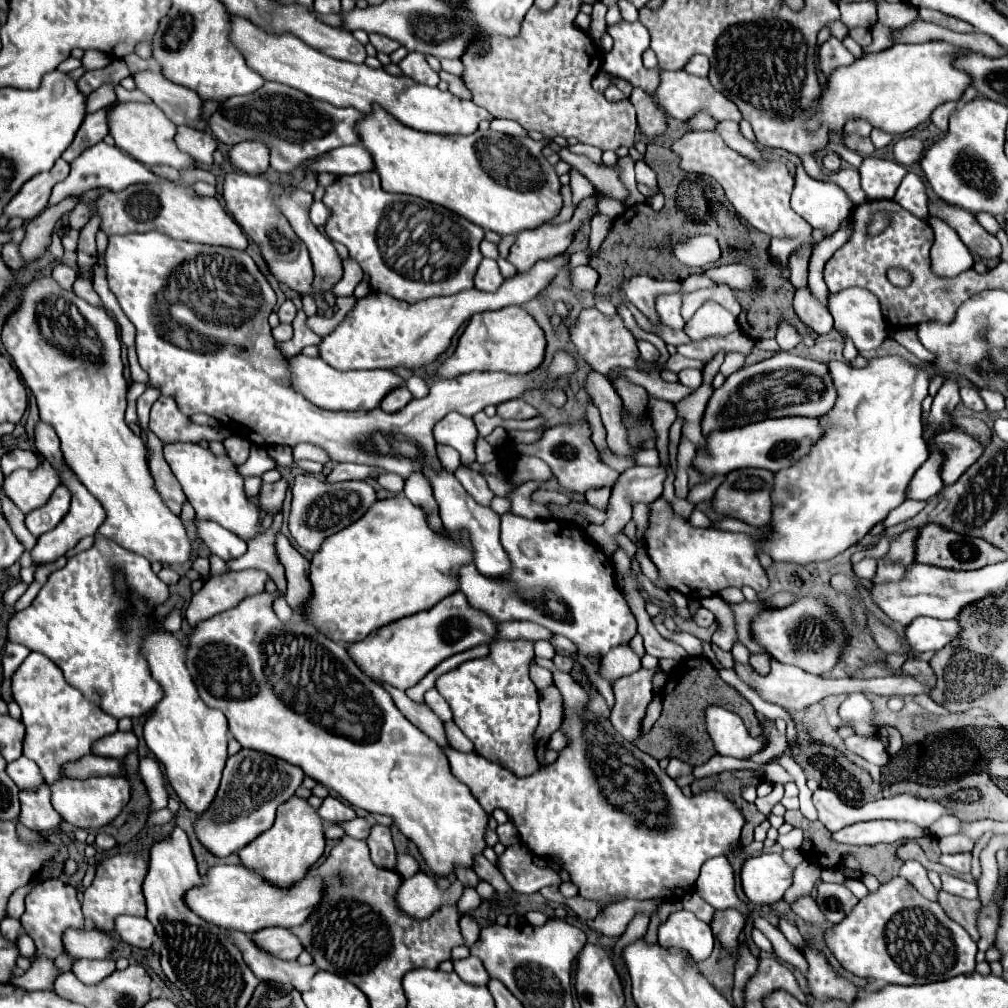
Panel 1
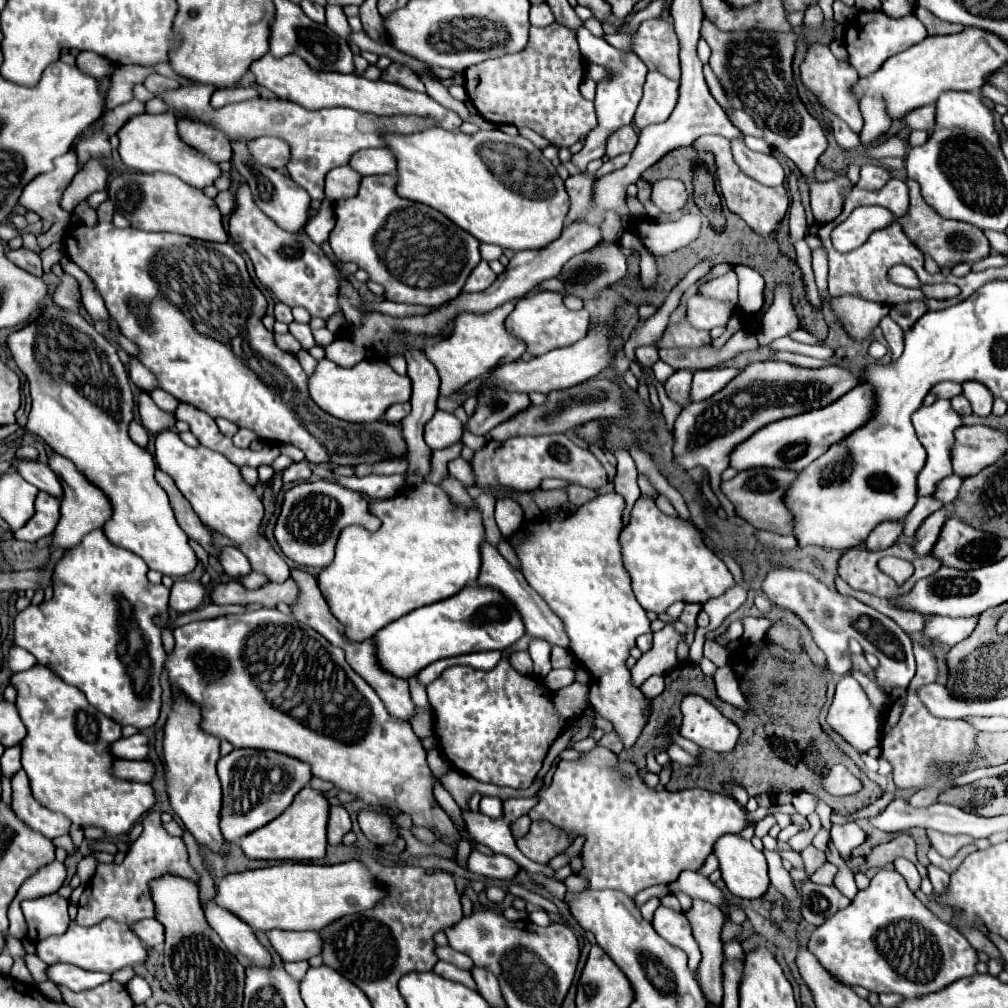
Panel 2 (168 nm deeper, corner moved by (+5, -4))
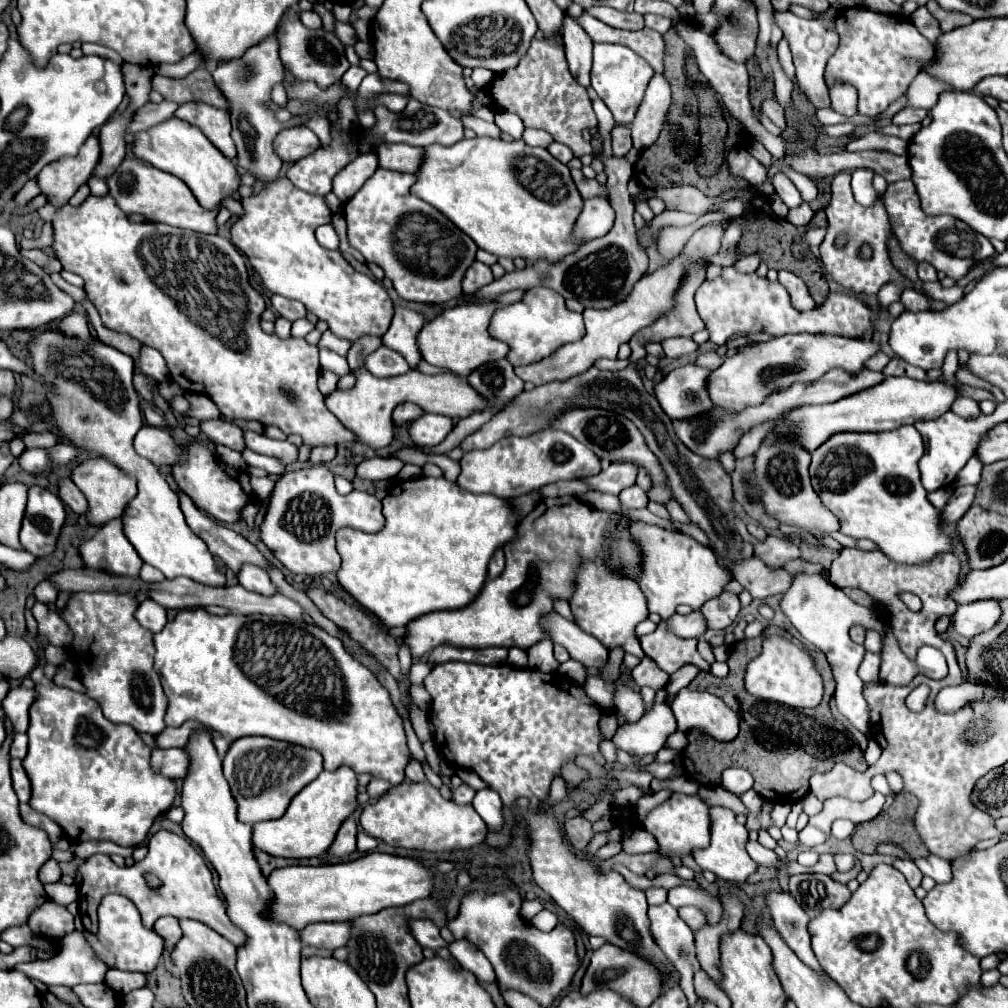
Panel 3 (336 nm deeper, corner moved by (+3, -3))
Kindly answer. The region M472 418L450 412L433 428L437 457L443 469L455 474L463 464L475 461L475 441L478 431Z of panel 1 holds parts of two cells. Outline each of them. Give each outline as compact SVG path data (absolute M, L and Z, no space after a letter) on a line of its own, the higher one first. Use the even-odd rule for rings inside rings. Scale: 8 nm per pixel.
M450 412L433 428L435 444L450 446L458 451L463 464L475 461L475 441L478 431L472 418Z
M437 444L436 446L437 457L442 464L443 469L446 469L448 473L455 474L455 470L457 470L459 466L463 465L458 451L447 445Z

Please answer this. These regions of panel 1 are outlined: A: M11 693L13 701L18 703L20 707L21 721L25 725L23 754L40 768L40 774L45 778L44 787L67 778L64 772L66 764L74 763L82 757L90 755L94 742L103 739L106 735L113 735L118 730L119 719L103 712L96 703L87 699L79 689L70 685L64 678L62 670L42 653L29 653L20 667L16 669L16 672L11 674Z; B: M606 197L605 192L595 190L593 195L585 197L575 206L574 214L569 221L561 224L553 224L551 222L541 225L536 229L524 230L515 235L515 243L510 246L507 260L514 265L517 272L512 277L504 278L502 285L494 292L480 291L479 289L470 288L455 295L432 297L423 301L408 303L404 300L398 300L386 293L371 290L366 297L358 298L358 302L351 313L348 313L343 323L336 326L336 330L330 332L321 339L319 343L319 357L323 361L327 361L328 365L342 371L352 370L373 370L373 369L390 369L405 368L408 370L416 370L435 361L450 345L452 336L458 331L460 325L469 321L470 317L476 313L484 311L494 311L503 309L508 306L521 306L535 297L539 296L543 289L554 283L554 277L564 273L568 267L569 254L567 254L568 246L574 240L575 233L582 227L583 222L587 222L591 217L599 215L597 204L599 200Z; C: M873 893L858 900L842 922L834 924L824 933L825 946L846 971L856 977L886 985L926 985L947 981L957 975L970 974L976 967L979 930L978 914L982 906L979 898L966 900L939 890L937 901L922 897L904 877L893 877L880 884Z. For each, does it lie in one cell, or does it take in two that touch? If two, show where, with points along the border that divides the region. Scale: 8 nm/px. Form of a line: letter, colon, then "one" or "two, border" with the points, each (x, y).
A: one
B: two, border (566, 252), (537, 260), (526, 270), (517, 272)
C: two, border (936, 902), (956, 921), (976, 942)

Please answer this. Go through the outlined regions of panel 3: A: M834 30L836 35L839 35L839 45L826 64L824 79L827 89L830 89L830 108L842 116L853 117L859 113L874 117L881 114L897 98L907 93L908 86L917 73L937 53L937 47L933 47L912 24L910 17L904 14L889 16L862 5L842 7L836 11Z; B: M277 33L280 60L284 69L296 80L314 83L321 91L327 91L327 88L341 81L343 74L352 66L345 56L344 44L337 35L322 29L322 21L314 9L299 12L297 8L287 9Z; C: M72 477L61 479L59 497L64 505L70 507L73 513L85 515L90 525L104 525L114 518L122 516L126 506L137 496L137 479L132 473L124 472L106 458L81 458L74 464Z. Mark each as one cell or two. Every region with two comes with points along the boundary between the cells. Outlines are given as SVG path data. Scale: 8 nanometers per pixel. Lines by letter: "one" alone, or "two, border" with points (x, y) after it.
A: two, border (830, 89), (837, 82), (850, 84), (857, 94), (858, 112)
B: two, border (298, 12), (297, 17), (306, 28), (311, 30), (321, 28)
C: two, border (69, 479), (85, 496), (87, 502), (85, 515)

